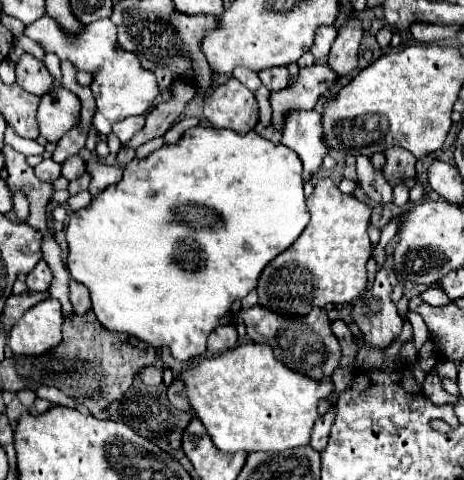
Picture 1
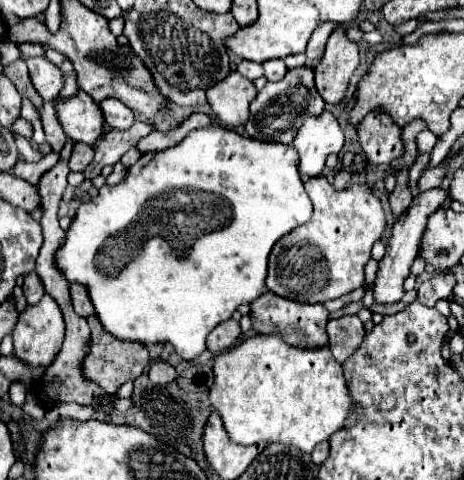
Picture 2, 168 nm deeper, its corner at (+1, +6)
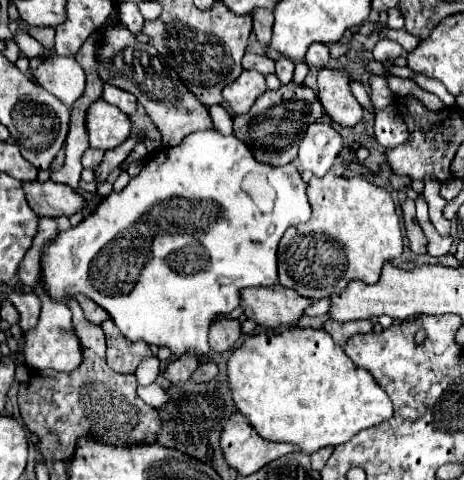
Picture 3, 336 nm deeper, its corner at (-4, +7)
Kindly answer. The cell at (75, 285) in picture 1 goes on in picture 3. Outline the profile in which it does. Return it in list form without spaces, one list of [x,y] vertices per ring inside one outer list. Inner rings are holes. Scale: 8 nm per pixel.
[[[75,296],[75,300],[77,300],[79,306],[83,308],[83,314],[85,314],[85,318],[87,318],[89,322],[101,324],[103,320],[109,318],[109,314],[107,314],[103,308],[99,308],[91,298],[87,298],[87,296]]]

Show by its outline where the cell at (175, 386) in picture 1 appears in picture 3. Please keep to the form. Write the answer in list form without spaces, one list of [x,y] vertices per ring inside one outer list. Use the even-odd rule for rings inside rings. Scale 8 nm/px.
[[[203,362],[203,364],[199,364],[199,368],[193,372],[191,380],[195,380],[195,382],[209,382],[209,380],[213,380],[215,376],[217,376],[217,364],[213,364],[213,362]]]

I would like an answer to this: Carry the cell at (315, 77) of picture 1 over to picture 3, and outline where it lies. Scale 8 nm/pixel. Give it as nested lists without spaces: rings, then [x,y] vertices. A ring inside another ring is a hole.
[[[289,82],[279,90],[265,90],[263,96],[251,106],[251,110],[243,116],[235,116],[233,130],[235,136],[245,142],[259,162],[267,162],[273,166],[283,166],[297,156],[299,144],[309,128],[309,124],[323,120],[327,114],[317,100],[317,94],[305,86]]]

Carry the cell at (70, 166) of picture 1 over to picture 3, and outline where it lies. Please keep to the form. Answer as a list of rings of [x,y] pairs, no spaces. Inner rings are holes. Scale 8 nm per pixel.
[[[87,148],[87,152],[83,154],[83,158],[81,158],[81,164],[83,164],[83,168],[91,168],[91,170],[95,170],[97,166],[99,166],[99,162],[103,160],[103,150],[95,150],[95,148]]]

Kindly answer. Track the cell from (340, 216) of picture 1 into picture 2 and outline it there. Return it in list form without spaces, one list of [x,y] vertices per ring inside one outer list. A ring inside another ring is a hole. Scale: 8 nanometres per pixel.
[[[318,175],[306,183],[306,191],[312,199],[314,215],[306,225],[290,231],[274,245],[266,287],[292,301],[324,303],[364,285],[364,267],[370,259],[372,245],[382,239],[386,217],[380,199],[368,185],[352,185],[338,191],[324,175]]]

